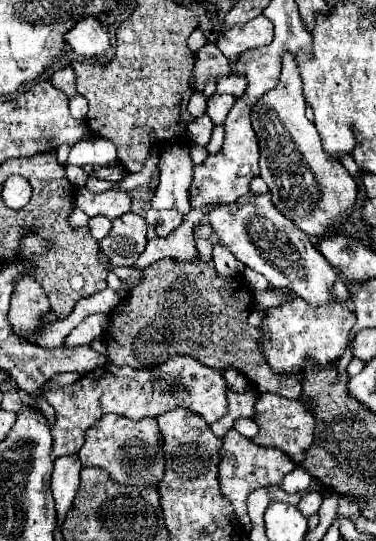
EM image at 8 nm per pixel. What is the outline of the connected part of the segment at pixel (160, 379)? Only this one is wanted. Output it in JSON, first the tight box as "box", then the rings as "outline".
{"box":[45,356,225,458],"outline":[[[173,356],[167,362],[147,370],[133,370],[129,366],[115,366],[107,362],[105,366],[83,374],[73,384],[61,388],[57,386],[45,392],[47,402],[57,410],[57,420],[51,426],[51,454],[53,458],[77,454],[85,442],[85,430],[109,412],[129,420],[143,420],[157,418],[165,414],[165,410],[187,408],[201,416],[207,424],[213,424],[221,418],[221,414],[225,414],[225,390],[225,378],[221,374],[213,374],[207,366],[199,366],[199,360],[191,356]]]}

